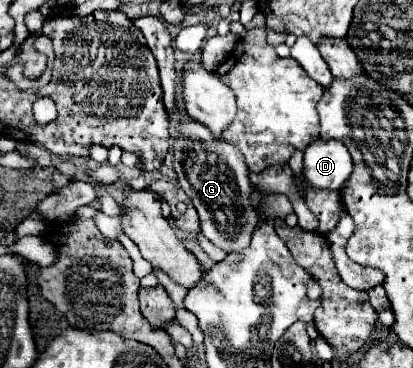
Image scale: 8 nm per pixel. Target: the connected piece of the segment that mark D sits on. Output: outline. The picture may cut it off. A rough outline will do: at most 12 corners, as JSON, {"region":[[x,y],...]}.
{"region":[[341,141],[305,149],[297,189],[341,189],[353,171]]}

